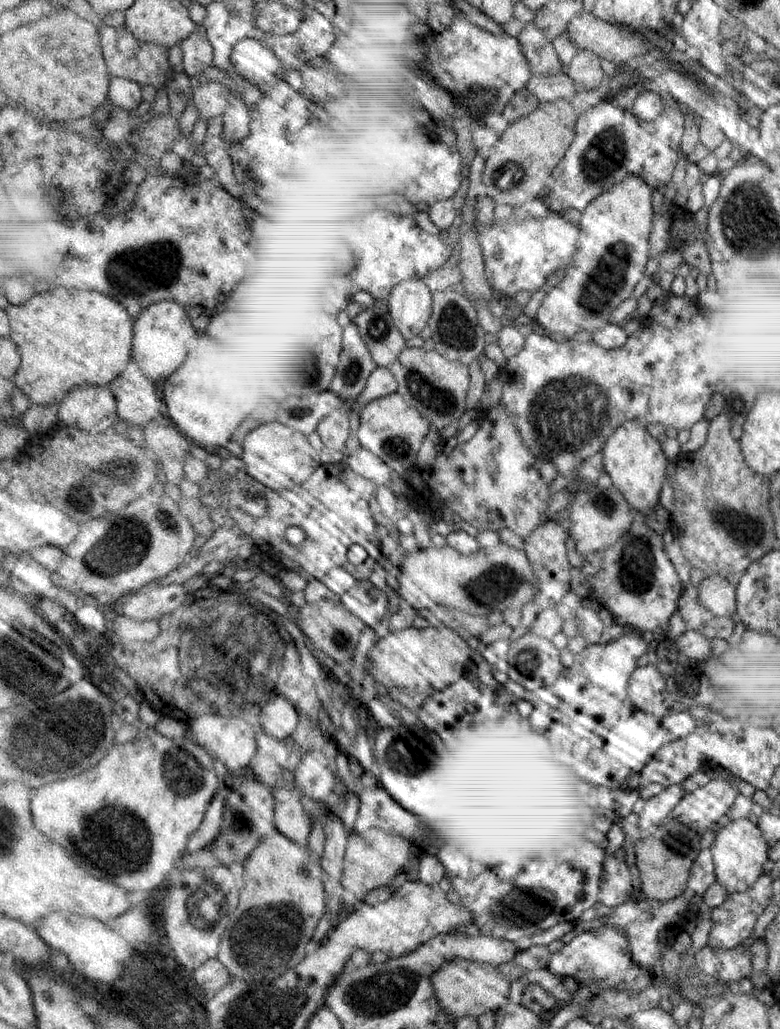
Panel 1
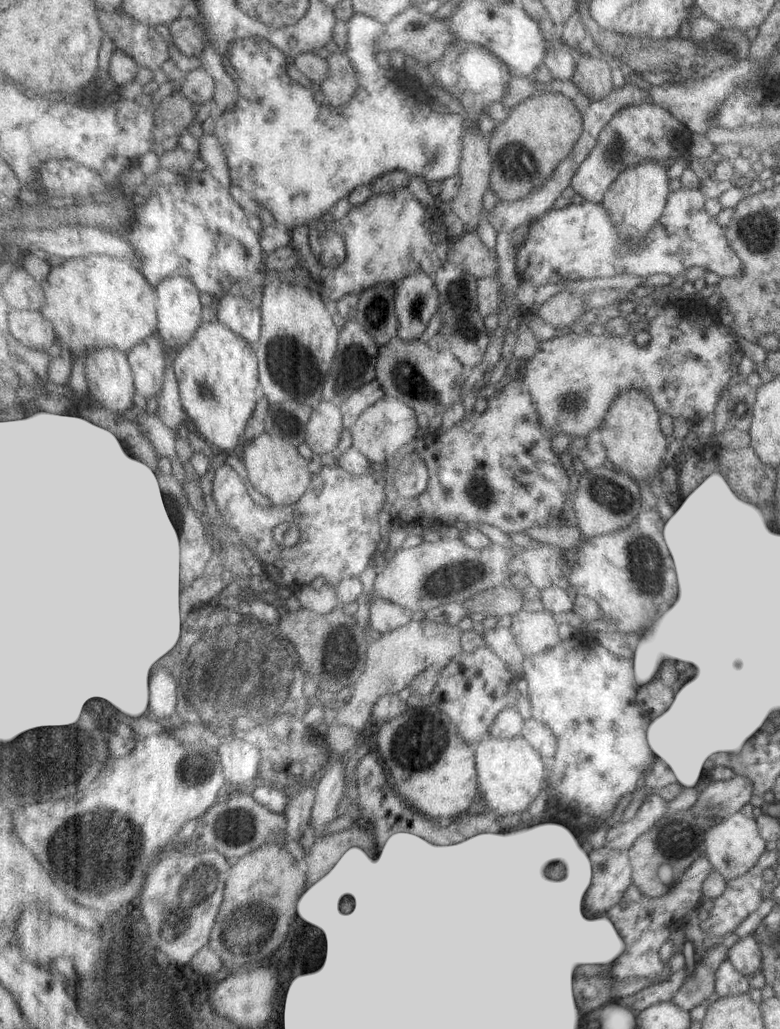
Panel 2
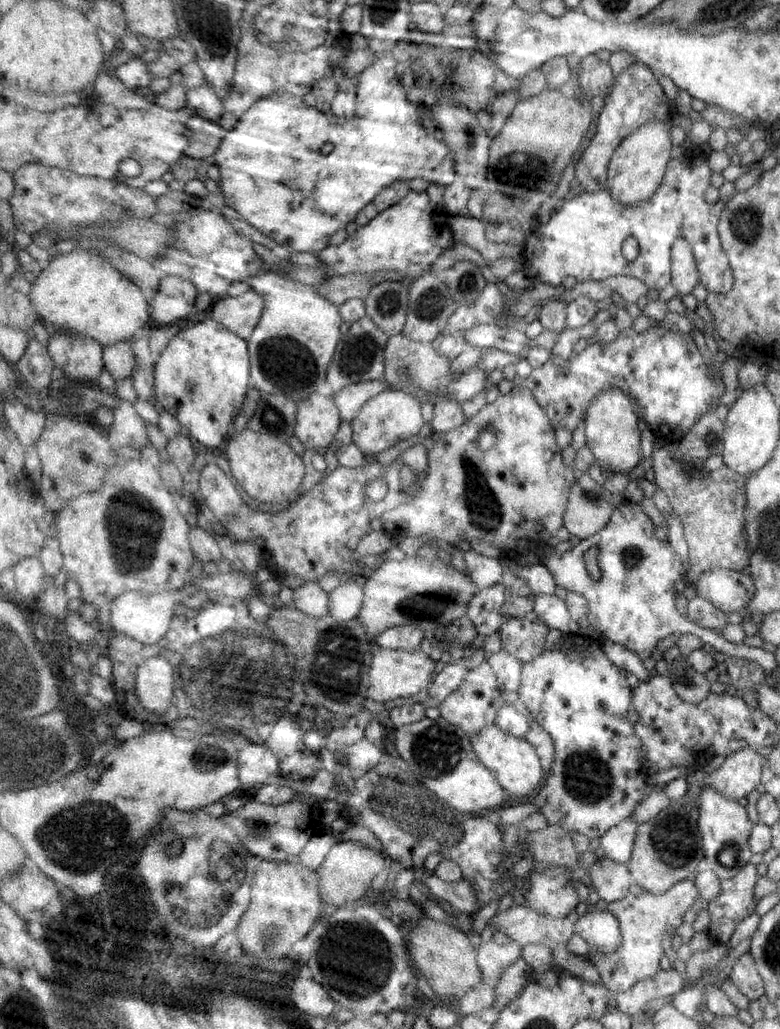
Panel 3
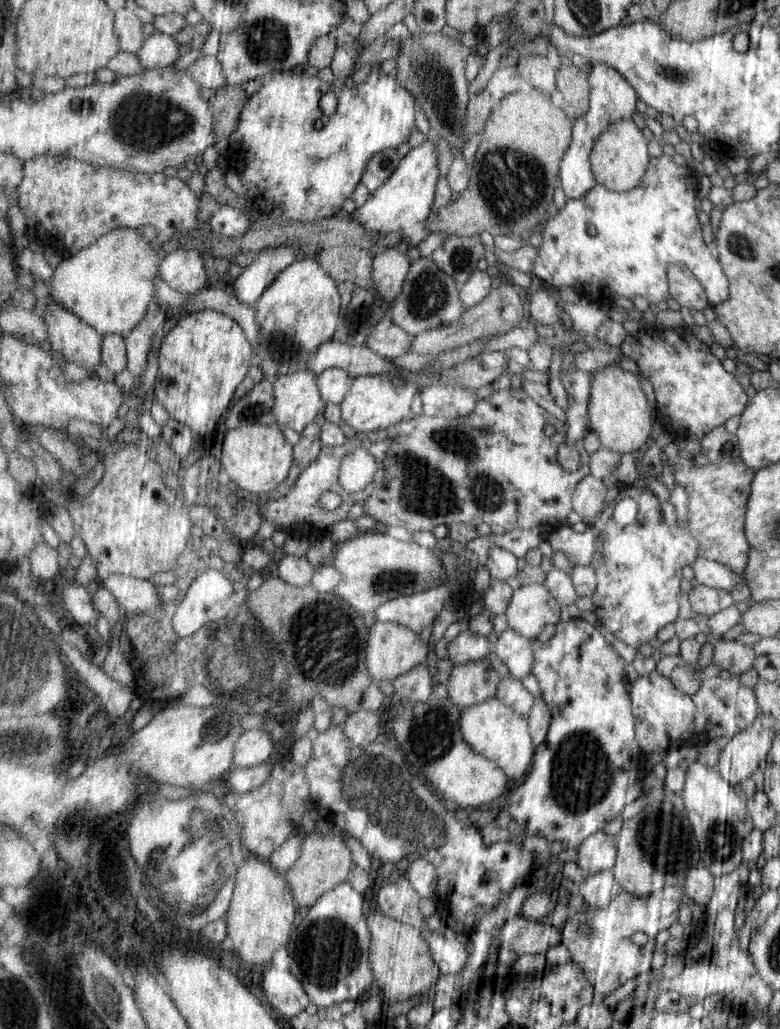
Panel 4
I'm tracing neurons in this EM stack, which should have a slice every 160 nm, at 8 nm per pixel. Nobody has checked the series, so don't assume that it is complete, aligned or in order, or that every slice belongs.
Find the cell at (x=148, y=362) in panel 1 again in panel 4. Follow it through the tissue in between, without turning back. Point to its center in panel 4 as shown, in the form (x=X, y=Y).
(x=184, y=270)

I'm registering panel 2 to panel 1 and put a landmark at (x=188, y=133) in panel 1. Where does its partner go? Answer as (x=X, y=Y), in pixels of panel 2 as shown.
(x=187, y=123)

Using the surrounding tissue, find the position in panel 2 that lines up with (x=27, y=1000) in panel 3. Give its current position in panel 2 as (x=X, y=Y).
(x=29, y=1012)

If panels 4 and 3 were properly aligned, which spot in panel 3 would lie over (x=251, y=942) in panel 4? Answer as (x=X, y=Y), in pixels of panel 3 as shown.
(x=273, y=943)

